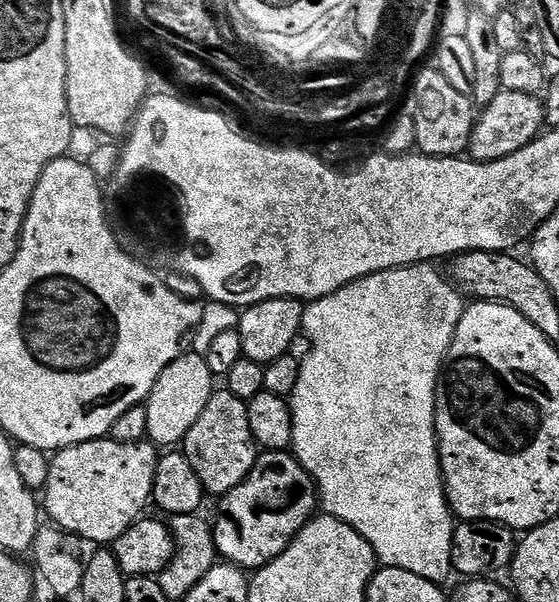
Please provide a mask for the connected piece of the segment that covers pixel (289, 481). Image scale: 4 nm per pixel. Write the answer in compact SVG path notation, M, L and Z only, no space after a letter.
M288 451L266 452L258 455L255 466L235 490L220 497L215 520L215 546L222 561L238 568L256 570L270 564L307 526L319 508L317 485Z

